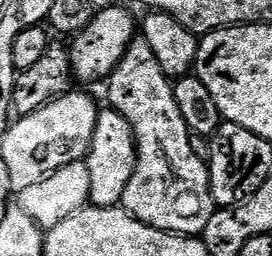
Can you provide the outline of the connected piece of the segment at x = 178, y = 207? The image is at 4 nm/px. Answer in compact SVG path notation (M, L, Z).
M137 36L125 49L123 60L113 69L107 79L109 85L109 102L112 109L119 111L133 129L133 139L137 142L137 159L135 172L131 172L131 181L127 184L127 192L123 192L121 206L135 220L147 224L156 230L166 230L168 234L182 236L200 236L207 228L207 220L211 220L215 203L209 187L209 167L206 159L195 156L191 148L191 132L187 128L187 120L179 113L179 104L175 104L173 82L159 68L159 60L155 60L155 52L144 37Z

